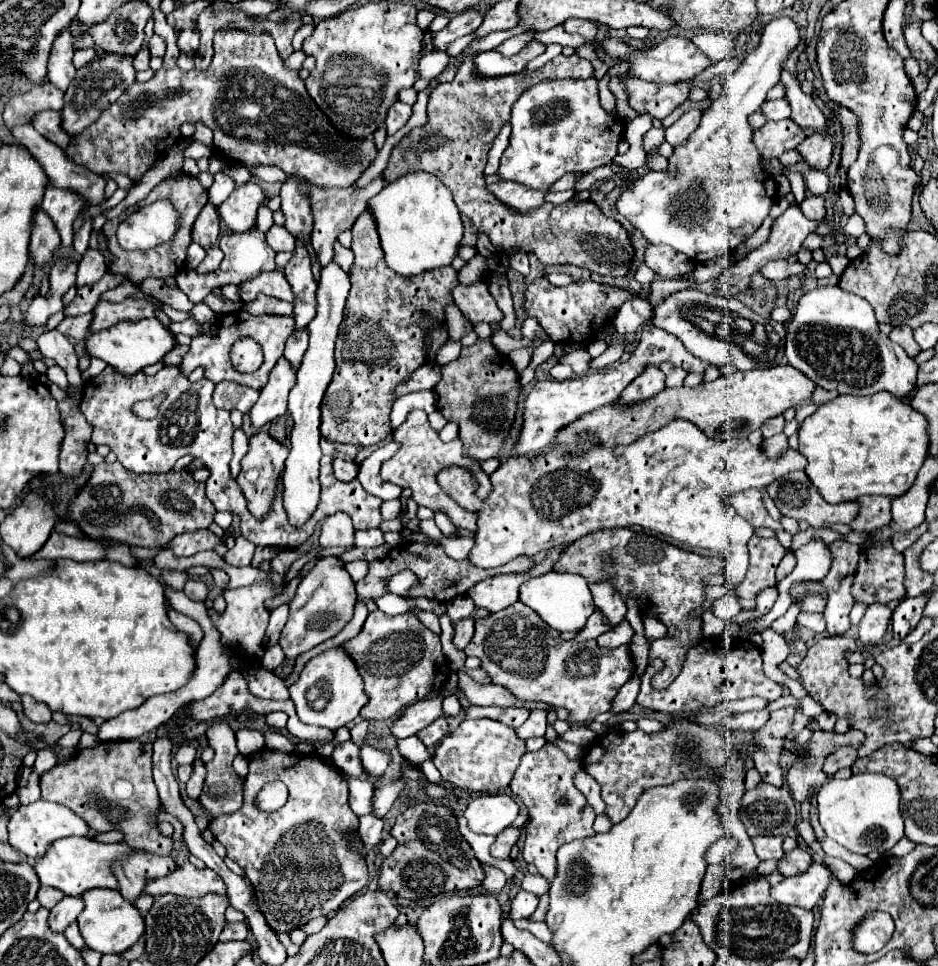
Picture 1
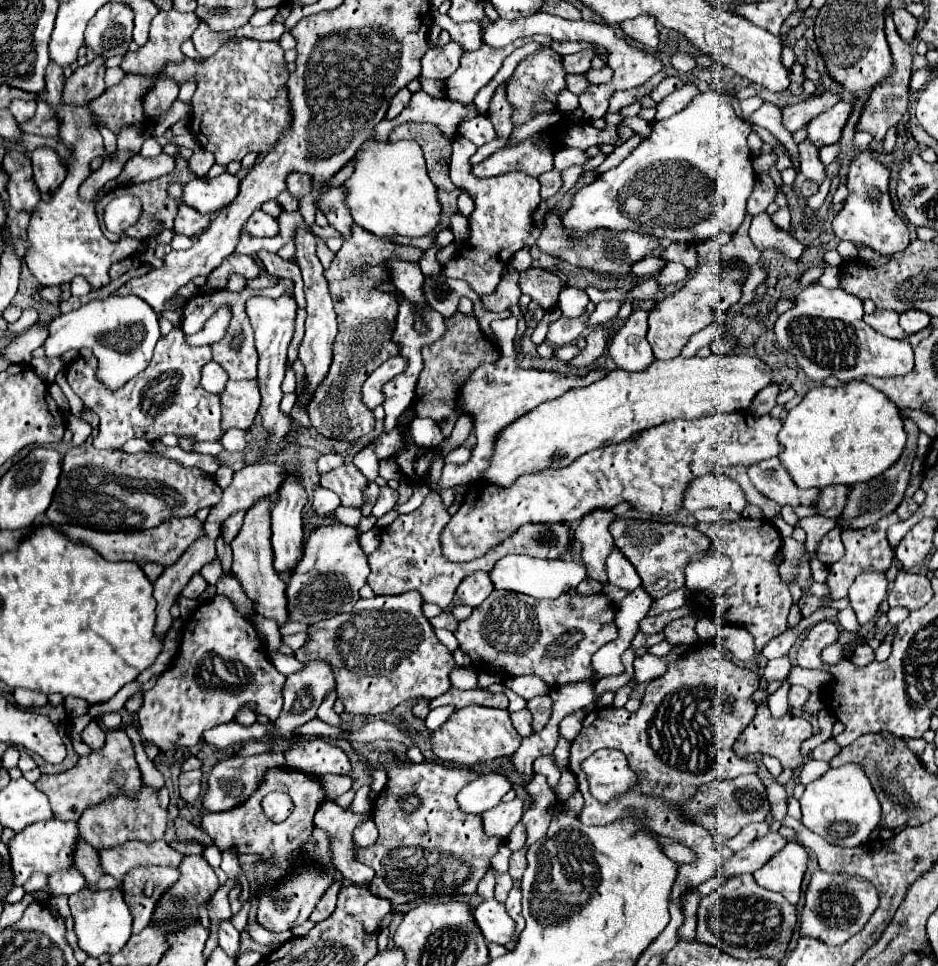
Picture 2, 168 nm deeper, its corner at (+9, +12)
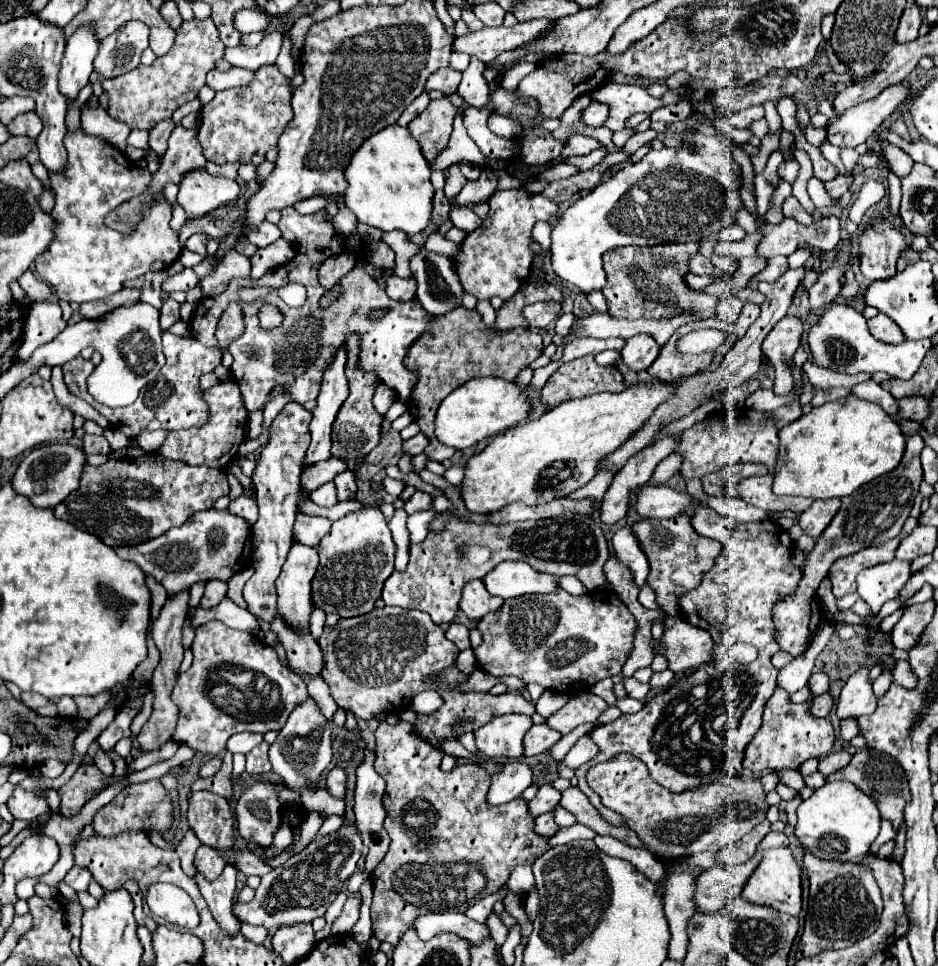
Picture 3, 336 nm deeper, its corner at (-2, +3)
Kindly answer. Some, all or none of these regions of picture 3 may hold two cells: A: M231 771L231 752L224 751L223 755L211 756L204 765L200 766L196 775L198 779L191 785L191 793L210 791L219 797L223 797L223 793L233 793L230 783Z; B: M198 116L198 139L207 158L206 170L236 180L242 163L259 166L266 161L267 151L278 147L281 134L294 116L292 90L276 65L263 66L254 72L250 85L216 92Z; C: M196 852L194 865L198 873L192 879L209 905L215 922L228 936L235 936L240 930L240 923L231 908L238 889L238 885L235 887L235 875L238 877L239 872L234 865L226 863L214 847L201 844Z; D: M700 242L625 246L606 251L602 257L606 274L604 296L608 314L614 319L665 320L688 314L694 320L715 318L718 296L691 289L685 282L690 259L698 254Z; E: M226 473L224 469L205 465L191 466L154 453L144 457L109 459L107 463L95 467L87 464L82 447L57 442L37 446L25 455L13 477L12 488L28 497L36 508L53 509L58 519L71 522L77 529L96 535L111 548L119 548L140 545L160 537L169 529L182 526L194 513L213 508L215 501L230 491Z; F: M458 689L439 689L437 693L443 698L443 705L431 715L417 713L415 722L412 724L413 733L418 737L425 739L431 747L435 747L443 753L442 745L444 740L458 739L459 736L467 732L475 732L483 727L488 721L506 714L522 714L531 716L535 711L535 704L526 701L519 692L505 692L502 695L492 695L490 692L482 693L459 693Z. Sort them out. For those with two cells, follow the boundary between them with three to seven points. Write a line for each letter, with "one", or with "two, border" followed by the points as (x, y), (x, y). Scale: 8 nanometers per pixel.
A: two, border (222, 755), (221, 766), (218, 771), (210, 777), (198, 778)
B: two, border (207, 162), (222, 164), (239, 161), (241, 163)
C: two, border (227, 863), (214, 879), (208, 879), (198, 872)
D: one
E: two, border (86, 463), (82, 468), (78, 487), (52, 508)
F: one

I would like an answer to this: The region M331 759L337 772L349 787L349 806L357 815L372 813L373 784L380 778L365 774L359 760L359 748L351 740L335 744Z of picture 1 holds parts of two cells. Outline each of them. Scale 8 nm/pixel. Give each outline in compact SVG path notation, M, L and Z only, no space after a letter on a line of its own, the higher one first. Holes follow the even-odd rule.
M351 740L335 744L332 753L330 758L334 762L333 766L336 769L340 769L347 774L360 776L363 780L371 783L371 785L379 781L380 778L374 778L365 774L359 760L359 748Z
M337 769L342 779L349 787L349 806L351 810L357 815L365 815L372 813L372 799L374 796L374 788L371 783L363 780L360 776L347 774Z

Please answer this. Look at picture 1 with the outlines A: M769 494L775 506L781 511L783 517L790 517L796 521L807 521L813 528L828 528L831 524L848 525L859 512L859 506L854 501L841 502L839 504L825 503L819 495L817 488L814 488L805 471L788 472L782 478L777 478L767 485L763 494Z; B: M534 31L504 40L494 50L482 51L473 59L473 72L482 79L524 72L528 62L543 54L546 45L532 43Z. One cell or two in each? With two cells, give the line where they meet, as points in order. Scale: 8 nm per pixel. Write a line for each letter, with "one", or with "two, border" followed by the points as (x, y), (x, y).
A: one
B: two, border (530, 42), (510, 56), (504, 56), (494, 49)

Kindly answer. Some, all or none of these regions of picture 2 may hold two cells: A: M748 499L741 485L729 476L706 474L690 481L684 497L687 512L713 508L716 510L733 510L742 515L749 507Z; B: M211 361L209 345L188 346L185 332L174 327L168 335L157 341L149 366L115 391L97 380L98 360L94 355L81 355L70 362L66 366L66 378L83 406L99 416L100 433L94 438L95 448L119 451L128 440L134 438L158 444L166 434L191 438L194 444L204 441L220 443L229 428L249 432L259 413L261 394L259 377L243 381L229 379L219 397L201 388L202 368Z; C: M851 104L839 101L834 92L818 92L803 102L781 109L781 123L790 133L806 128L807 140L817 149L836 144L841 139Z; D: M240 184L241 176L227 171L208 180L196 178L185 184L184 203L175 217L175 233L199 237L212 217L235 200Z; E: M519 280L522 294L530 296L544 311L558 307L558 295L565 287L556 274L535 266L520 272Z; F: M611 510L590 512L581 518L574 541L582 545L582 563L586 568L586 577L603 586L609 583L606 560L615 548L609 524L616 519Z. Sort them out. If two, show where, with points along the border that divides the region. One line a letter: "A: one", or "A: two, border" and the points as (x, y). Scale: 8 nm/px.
A: one
B: two, border (219, 396), (220, 422), (225, 430)
C: two, border (838, 100), (828, 109), (816, 115), (805, 127)
D: two, border (184, 203), (198, 211), (212, 216)
E: one
F: one

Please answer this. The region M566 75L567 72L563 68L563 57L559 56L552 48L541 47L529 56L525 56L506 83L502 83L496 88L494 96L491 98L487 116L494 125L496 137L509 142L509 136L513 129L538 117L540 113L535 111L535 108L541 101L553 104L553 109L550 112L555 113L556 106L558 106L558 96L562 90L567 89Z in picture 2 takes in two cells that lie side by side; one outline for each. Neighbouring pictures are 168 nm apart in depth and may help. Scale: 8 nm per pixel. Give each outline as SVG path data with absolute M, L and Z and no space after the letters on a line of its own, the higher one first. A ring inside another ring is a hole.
M549 47L535 50L518 63L513 74L505 83L507 84L506 97L512 108L511 123L513 129L536 119L540 113L535 111L535 108L541 101L553 104L553 109L550 112L555 113L556 106L558 106L558 96L562 90L567 89L566 75L567 72L563 68L563 57Z
M502 83L496 88L490 101L487 116L494 125L496 137L509 142L509 136L513 132L513 124L511 123L512 108L506 97L506 86L507 84Z

